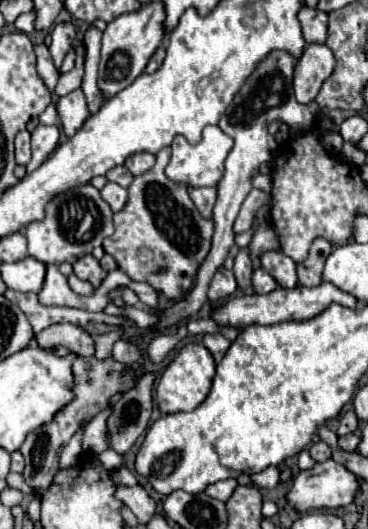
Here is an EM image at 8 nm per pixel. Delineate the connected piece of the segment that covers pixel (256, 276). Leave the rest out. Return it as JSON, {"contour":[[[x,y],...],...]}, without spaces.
{"contour":[[[255,269],[253,271],[253,289],[257,295],[267,295],[277,287],[275,279],[265,271],[265,269]]]}

